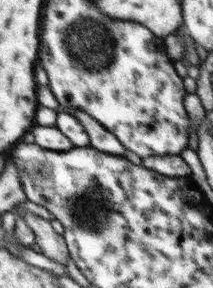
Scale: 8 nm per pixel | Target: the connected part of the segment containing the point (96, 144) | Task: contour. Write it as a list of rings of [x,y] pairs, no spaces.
[[[70,110],[69,114],[76,117],[85,127],[85,131],[89,133],[89,146],[98,149],[106,154],[116,156],[124,156],[126,152],[125,146],[112,134],[104,128],[100,121],[92,118],[92,116],[82,112],[82,110]]]

